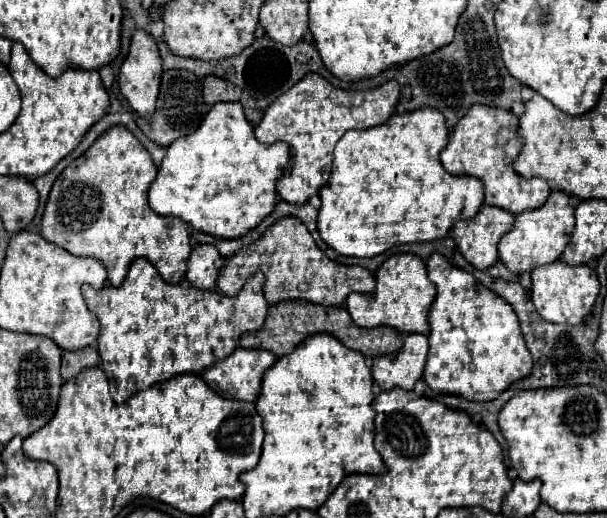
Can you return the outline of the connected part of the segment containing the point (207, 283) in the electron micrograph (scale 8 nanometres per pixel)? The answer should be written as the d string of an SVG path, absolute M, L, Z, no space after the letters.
M199 245L187 265L187 281L203 291L211 291L217 287L217 277L223 267L223 257L213 245Z

